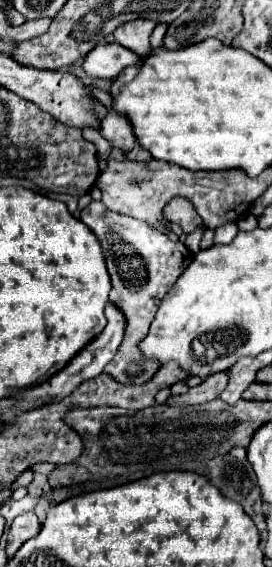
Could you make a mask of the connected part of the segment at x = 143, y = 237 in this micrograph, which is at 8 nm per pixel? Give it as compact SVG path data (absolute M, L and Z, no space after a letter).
M92 201L82 211L80 219L82 223L90 227L90 231L98 237L102 245L106 267L112 281L110 303L116 305L124 313L124 319L126 319L126 331L124 331L120 349L116 357L104 367L104 373L108 373L114 381L128 383L130 377L124 377L126 365L130 361L144 359L138 343L148 335L148 329L158 311L158 305L162 303L170 287L176 283L176 279L182 275L182 271L188 267L194 255L186 249L184 243L170 241L166 235L156 233L156 229L144 225L144 221L108 211L102 201Z

